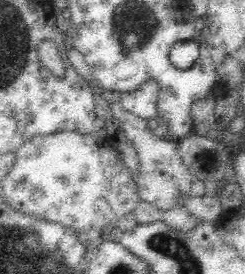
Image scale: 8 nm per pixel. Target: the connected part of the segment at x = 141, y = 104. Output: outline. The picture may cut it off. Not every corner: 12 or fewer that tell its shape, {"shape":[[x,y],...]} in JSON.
{"shape":[[150,79],[117,94],[117,107],[145,120],[157,117],[159,85]]}

